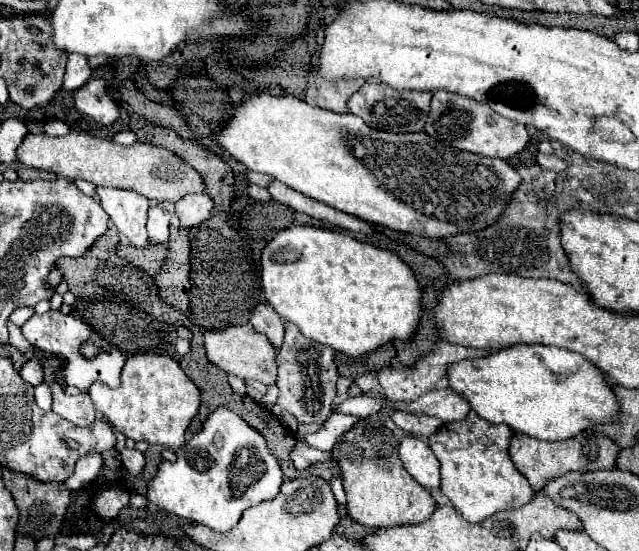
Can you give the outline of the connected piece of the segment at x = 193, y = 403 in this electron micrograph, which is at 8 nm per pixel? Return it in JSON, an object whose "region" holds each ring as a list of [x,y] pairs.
{"region":[[[154,353],[128,357],[118,389],[94,383],[88,395],[96,411],[104,413],[120,433],[134,441],[148,441],[168,449],[180,449],[184,445],[184,433],[200,409],[200,391],[188,381],[180,365],[170,357]]]}

